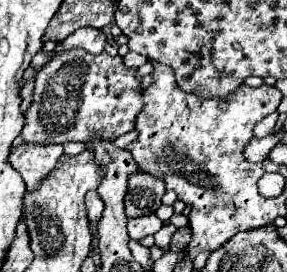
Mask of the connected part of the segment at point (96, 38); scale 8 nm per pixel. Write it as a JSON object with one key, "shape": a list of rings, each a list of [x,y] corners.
{"shape":[[[78,29],[74,31],[68,39],[64,39],[58,47],[56,47],[56,55],[62,53],[62,51],[70,51],[70,49],[84,49],[92,55],[98,55],[104,51],[104,45],[106,45],[106,37],[100,29]]]}

